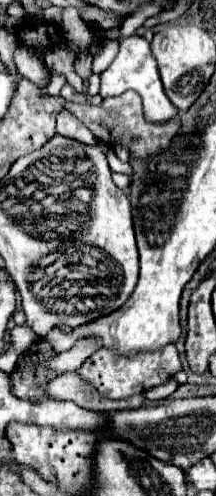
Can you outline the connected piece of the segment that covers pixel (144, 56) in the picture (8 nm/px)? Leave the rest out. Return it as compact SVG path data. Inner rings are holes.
M132 35L132 37L126 37L126 39L120 41L120 51L118 51L116 59L102 73L100 95L102 97L122 95L128 89L136 91L142 97L144 113L146 113L148 121L168 121L168 119L178 115L178 109L174 109L174 105L170 103L170 99L164 93L160 73L158 73L158 65L156 65L156 59L152 57L152 51L150 51L150 43L144 37L138 37L138 35Z

